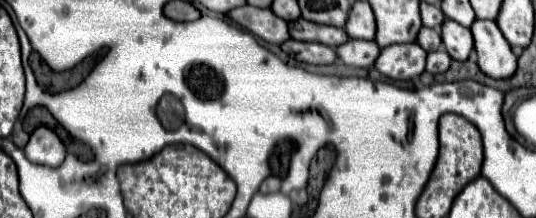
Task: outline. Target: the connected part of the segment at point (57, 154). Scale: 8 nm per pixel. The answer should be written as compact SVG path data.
M38 127L30 135L30 141L24 147L24 153L32 163L58 167L62 165L66 157L66 145L60 141L60 137L50 127Z

